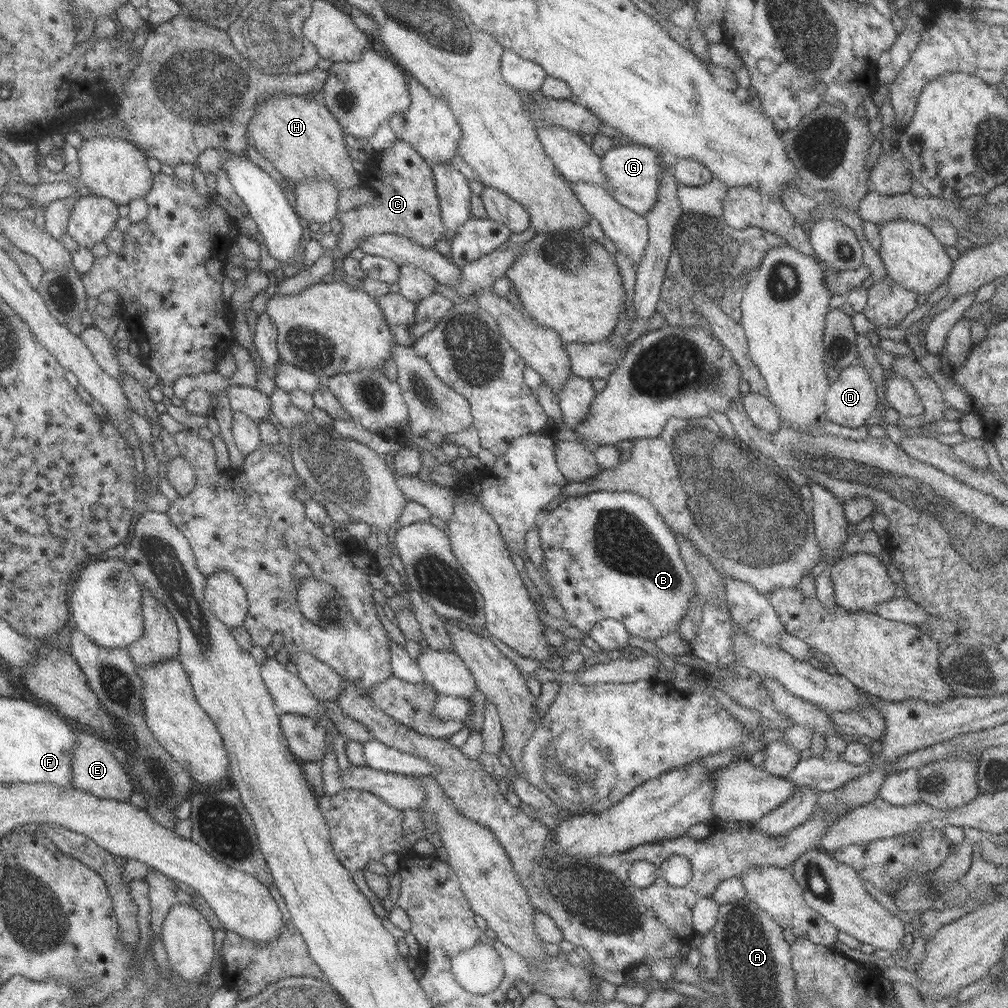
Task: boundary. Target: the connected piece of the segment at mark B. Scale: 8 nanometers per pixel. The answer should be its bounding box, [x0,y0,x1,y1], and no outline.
[539,490,697,640]

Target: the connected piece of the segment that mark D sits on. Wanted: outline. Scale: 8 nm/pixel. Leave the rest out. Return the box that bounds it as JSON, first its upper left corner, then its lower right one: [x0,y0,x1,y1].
[825,363,878,428]

